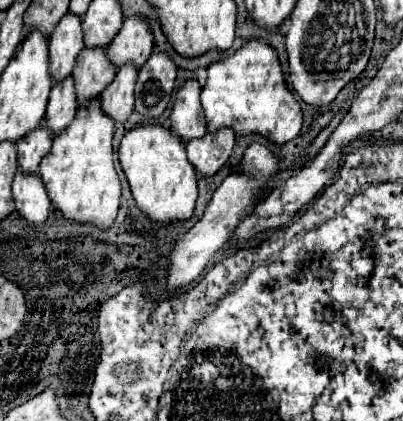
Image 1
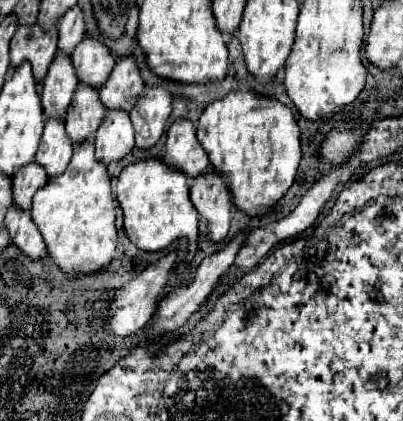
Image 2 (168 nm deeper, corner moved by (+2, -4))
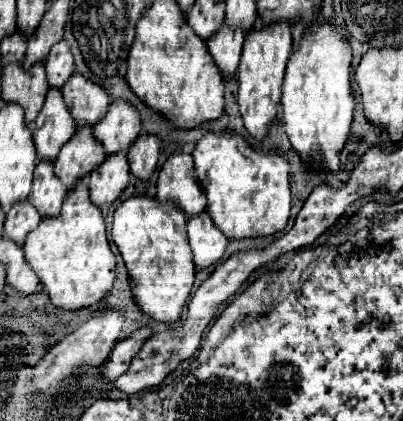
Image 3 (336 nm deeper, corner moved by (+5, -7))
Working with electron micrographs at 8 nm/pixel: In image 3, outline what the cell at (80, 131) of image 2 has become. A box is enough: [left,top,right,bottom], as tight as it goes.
[55,124,103,188]

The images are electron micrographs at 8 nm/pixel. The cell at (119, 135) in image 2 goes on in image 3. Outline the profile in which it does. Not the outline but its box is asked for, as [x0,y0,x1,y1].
[89,152,129,208]

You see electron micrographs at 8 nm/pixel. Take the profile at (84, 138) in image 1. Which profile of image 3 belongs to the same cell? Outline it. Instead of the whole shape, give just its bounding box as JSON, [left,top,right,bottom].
[25,180,115,310]

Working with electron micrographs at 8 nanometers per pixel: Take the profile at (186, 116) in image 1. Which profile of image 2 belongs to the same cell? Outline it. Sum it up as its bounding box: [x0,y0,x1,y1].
[164,121,210,177]

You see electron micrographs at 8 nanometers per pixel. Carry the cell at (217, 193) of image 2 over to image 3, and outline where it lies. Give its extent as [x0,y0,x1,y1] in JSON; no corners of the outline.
[187,210,227,268]

